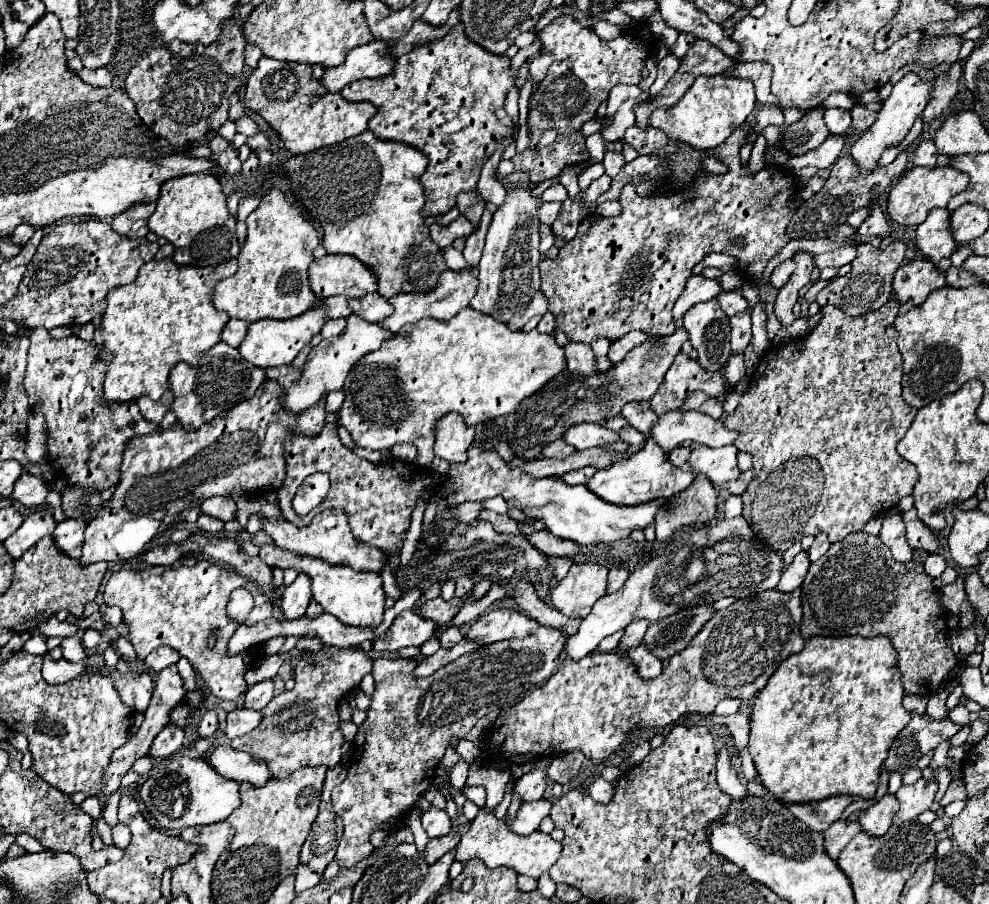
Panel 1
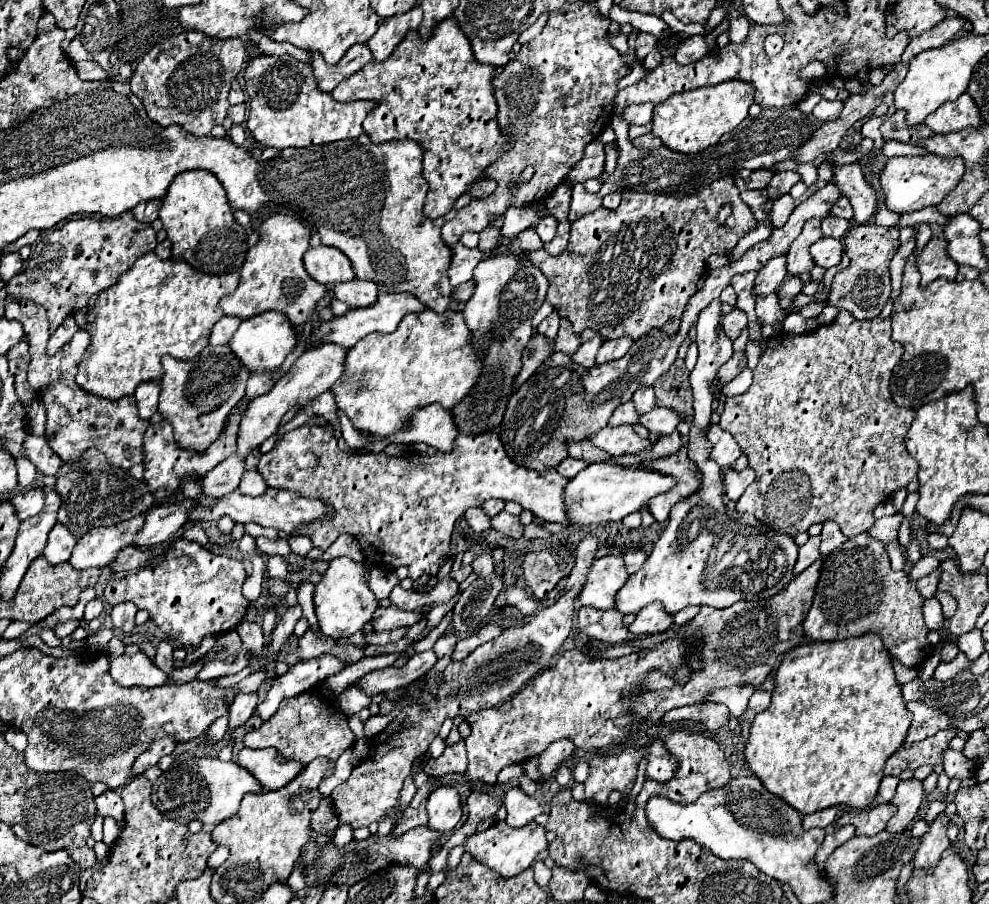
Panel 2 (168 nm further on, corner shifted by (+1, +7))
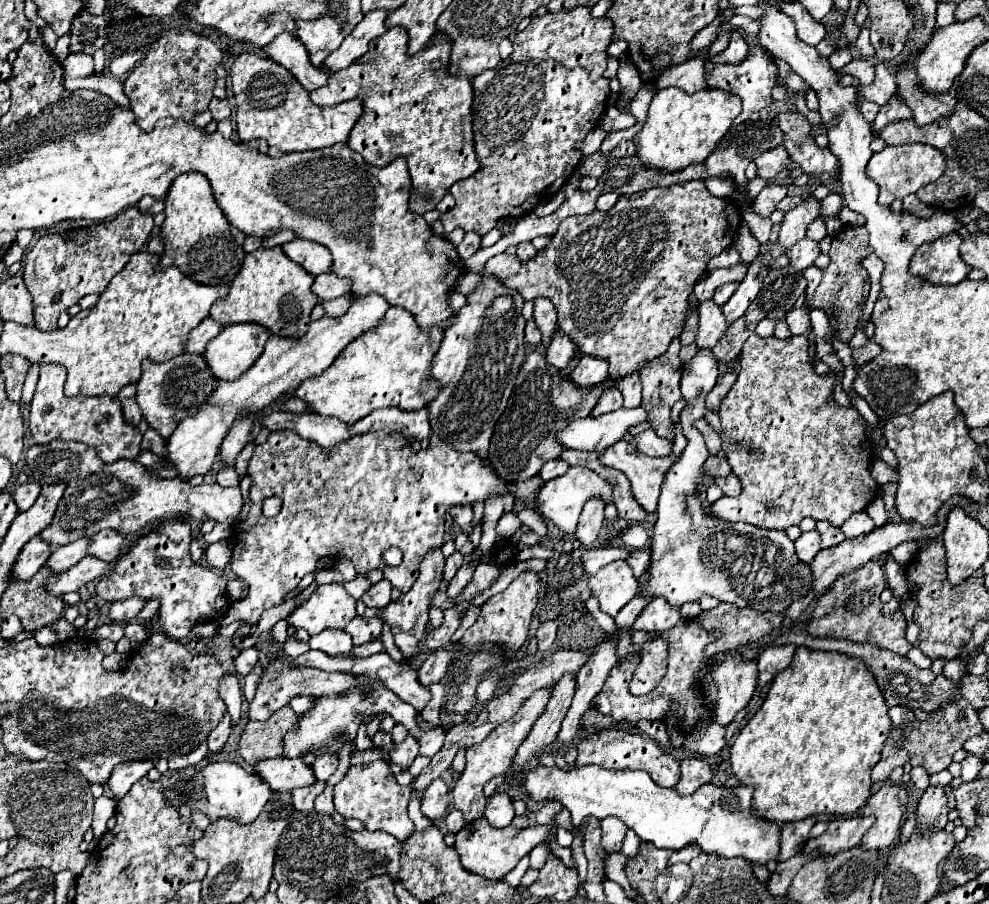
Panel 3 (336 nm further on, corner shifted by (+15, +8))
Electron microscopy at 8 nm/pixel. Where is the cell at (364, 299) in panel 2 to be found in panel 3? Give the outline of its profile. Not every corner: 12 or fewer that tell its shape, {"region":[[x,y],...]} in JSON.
{"region":[[335,272],[315,278],[311,290],[321,300],[351,294],[351,280]]}

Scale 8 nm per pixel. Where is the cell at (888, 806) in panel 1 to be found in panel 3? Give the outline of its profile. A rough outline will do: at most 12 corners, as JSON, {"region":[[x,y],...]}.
{"region":[[873,816],[835,818],[805,852],[835,854],[853,848],[873,826]]}

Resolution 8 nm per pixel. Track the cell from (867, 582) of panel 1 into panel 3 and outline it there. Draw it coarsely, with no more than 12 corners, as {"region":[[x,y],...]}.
{"region":[[879,562],[839,576],[807,634],[873,642],[905,656],[907,620],[885,616]]}

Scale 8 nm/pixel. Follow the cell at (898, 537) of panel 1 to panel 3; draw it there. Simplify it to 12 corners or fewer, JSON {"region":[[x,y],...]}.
{"region":[[857,512],[841,526],[847,538],[875,528],[867,512]]}

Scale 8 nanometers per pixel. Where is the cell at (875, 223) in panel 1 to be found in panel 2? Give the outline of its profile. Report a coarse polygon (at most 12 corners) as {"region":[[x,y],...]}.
{"region":[[859,163],[835,165],[833,183],[851,201],[855,223],[871,223],[877,197]]}

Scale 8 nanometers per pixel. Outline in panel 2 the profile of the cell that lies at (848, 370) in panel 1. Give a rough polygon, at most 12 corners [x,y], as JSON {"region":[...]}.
{"region":[[889,319],[761,335],[719,425],[757,473],[737,501],[795,537],[867,531],[907,487],[913,409]]}

